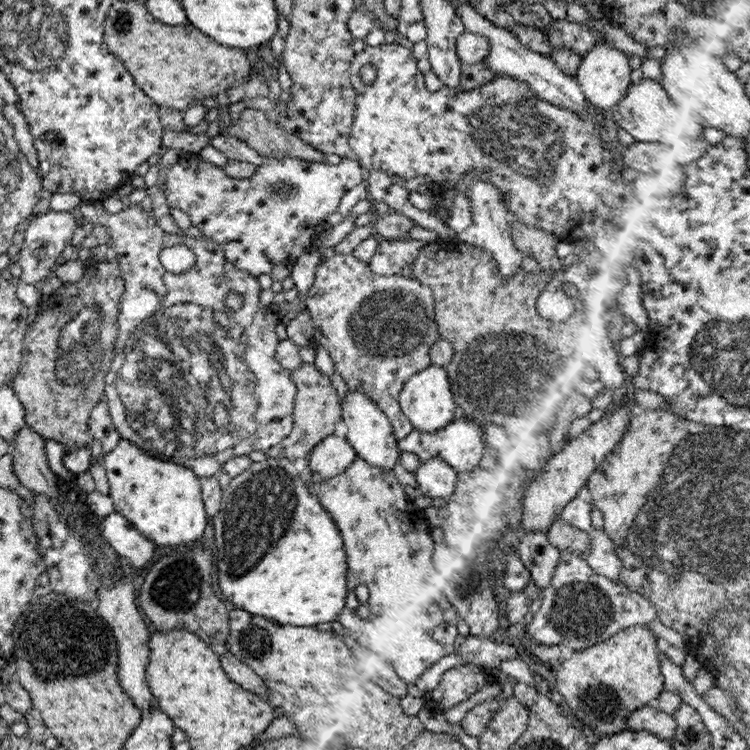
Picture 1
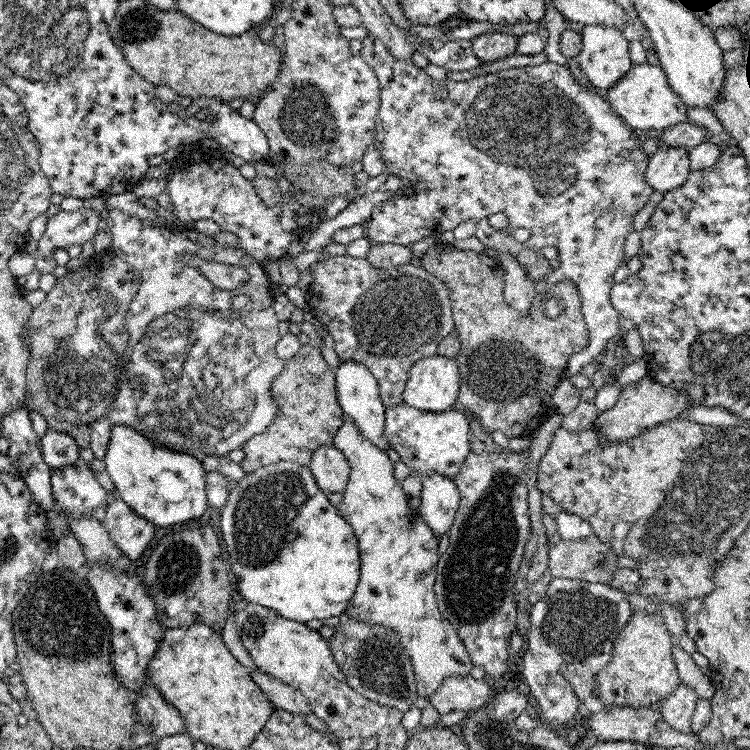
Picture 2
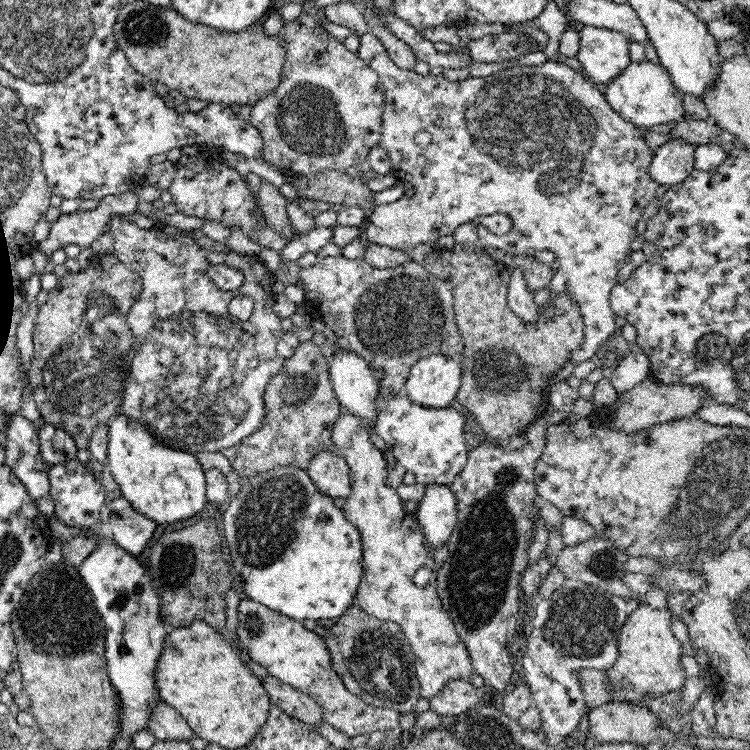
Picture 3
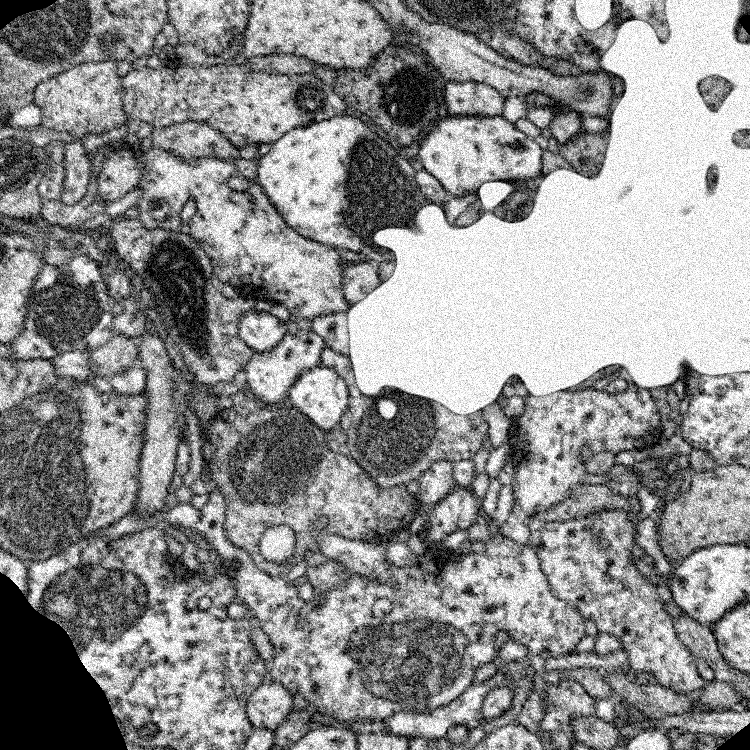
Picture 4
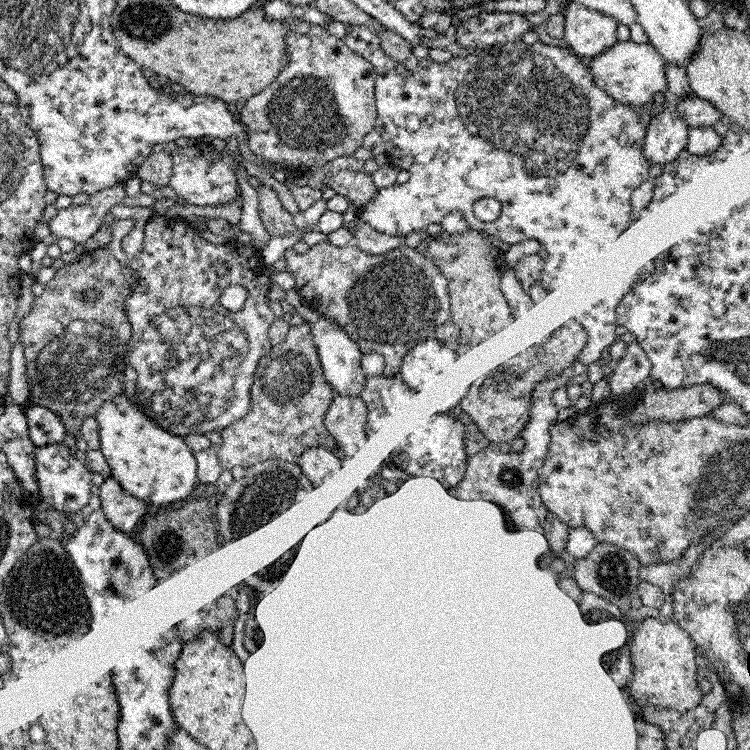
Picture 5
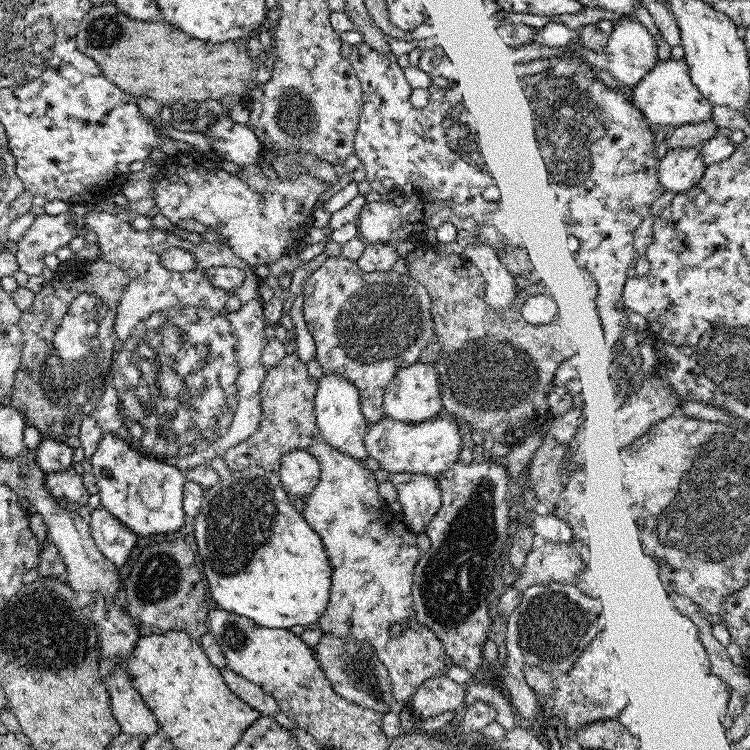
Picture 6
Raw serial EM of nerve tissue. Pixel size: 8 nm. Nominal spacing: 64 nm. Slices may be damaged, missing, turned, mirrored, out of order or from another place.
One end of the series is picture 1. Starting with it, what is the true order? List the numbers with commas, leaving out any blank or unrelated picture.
1, 4, 6, 2, 3, 5

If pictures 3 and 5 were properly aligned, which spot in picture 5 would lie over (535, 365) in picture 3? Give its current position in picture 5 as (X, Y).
(540, 372)

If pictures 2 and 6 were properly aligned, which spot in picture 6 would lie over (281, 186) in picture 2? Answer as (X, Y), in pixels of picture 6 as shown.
(276, 188)

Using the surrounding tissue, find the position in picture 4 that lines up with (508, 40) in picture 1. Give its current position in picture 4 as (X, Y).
(476, 727)

